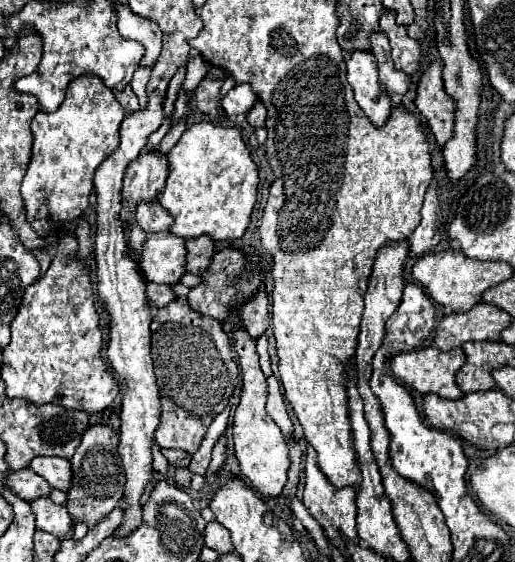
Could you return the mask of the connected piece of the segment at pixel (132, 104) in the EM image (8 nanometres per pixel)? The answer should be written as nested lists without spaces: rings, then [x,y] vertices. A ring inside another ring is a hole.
[[[131,87],[125,89],[125,93],[121,95],[121,101],[123,101],[121,107],[123,107],[127,113],[133,113],[133,111],[139,109],[139,101],[137,101],[137,97],[131,93]],[[125,101],[127,101],[127,105],[125,105]]]

